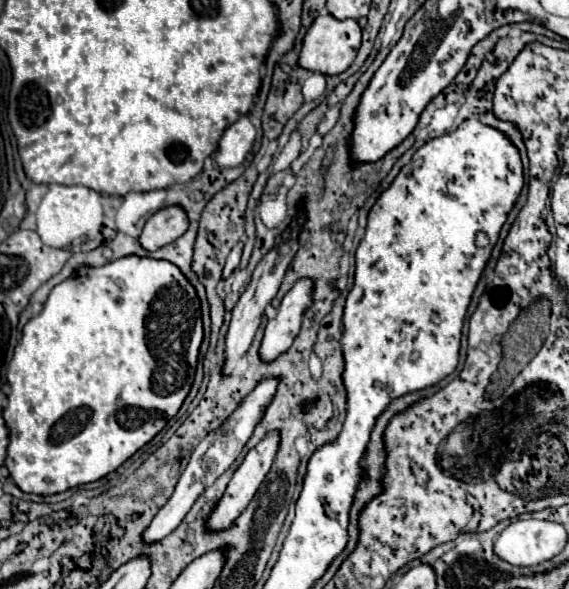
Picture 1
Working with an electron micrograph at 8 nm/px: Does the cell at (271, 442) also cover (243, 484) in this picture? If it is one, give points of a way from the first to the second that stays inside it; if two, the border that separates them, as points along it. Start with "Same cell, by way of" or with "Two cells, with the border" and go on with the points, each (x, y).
Same cell, by way of (263, 471)

